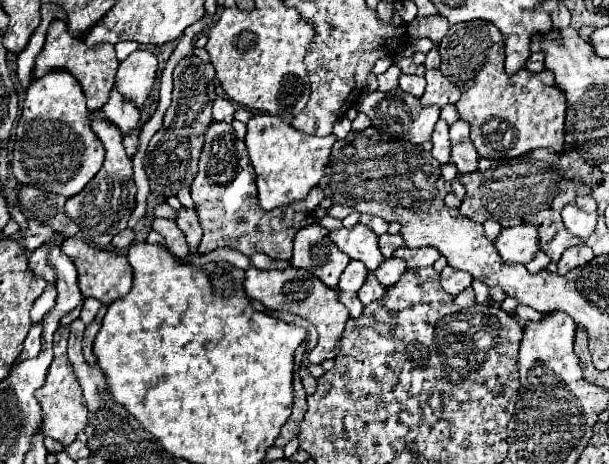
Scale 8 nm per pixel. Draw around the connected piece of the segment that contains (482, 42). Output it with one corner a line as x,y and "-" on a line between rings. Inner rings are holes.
480,19
452,25
438,49
442,55
440,71
462,91
456,109
468,121
470,139
480,157
510,159
540,147
550,147
556,153
564,151
566,97
554,83
550,69
540,73
518,69
514,75
506,75
502,33

